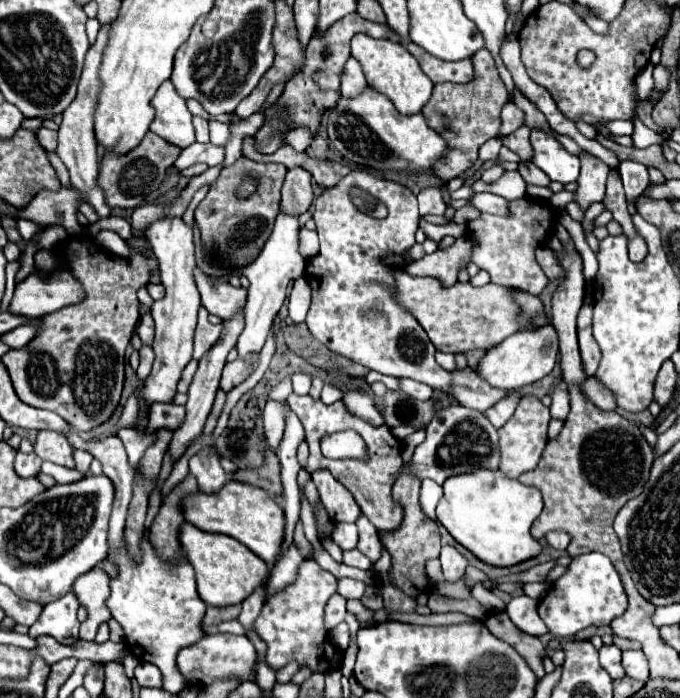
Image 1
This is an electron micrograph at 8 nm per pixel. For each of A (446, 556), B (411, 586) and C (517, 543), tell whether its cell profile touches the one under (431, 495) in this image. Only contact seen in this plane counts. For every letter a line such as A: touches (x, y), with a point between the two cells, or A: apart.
A: apart
B: touches (421, 505)
C: touches (438, 502)

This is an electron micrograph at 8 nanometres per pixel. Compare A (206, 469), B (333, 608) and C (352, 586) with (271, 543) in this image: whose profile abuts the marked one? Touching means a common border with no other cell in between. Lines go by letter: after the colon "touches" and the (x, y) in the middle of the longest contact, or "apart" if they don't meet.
A: touches (212, 492)
B: apart
C: apart

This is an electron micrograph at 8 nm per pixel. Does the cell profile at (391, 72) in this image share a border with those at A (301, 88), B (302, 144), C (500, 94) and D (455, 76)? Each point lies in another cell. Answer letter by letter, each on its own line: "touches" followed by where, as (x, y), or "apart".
A: touches (368, 35)
B: apart
C: touches (428, 98)
D: touches (419, 65)

